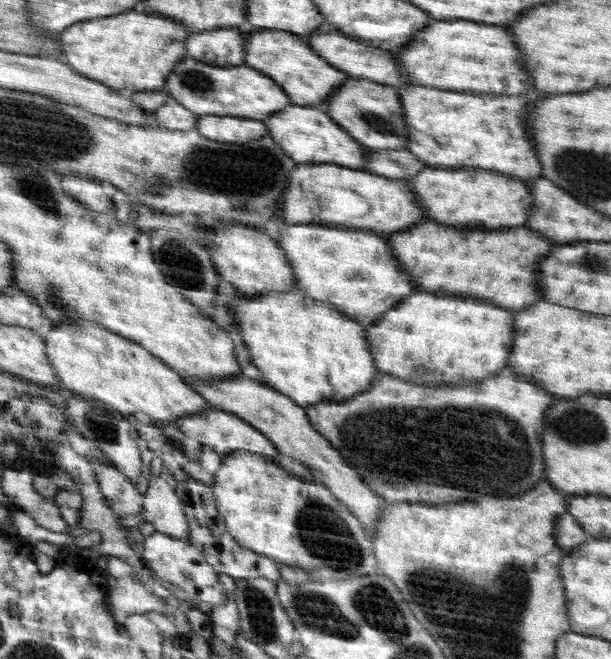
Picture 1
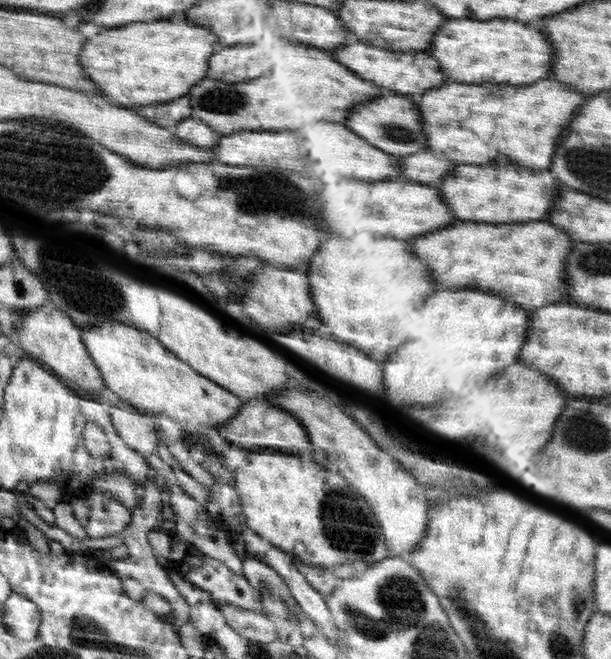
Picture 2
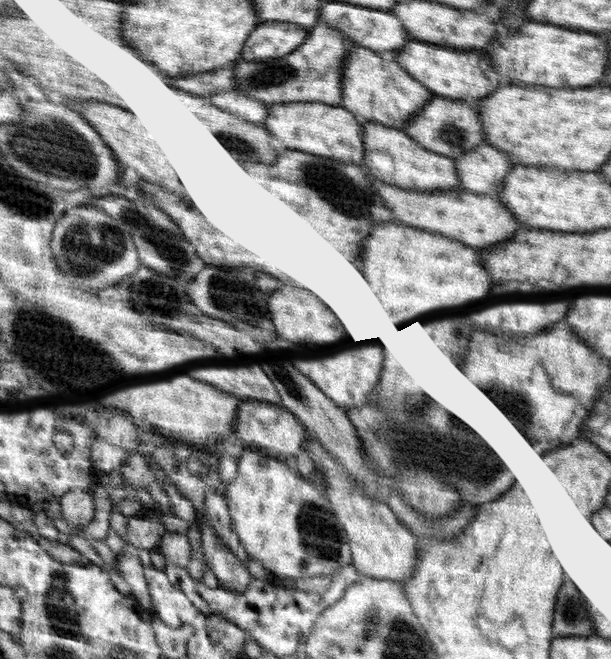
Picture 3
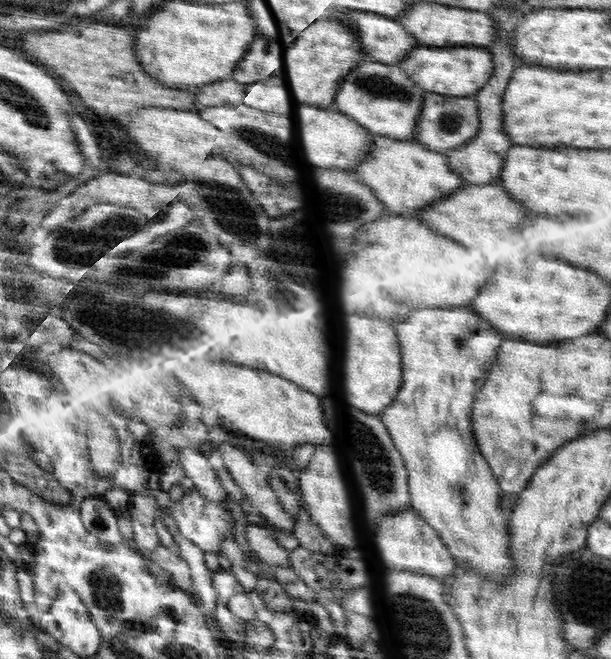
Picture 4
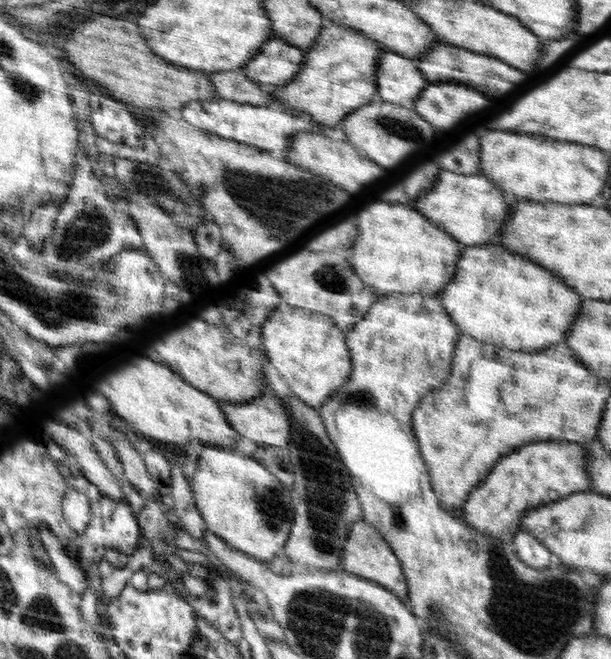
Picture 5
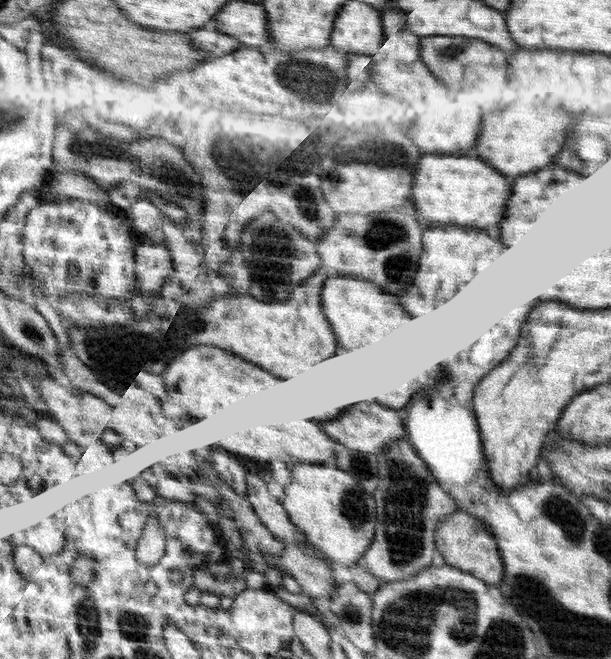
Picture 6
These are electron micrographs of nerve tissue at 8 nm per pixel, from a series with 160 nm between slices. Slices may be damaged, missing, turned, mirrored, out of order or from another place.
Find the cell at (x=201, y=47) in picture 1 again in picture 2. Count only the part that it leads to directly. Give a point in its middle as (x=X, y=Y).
(x=229, y=64)

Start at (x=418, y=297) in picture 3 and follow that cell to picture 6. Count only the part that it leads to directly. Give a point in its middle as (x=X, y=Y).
(x=451, y=190)

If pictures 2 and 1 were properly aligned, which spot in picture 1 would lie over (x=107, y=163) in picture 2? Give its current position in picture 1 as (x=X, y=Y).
(x=112, y=133)

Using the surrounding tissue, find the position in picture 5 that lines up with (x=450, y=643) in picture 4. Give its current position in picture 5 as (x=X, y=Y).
(x=390, y=648)

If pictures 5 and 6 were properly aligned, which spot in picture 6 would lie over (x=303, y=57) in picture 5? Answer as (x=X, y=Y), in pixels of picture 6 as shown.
(x=243, y=7)

